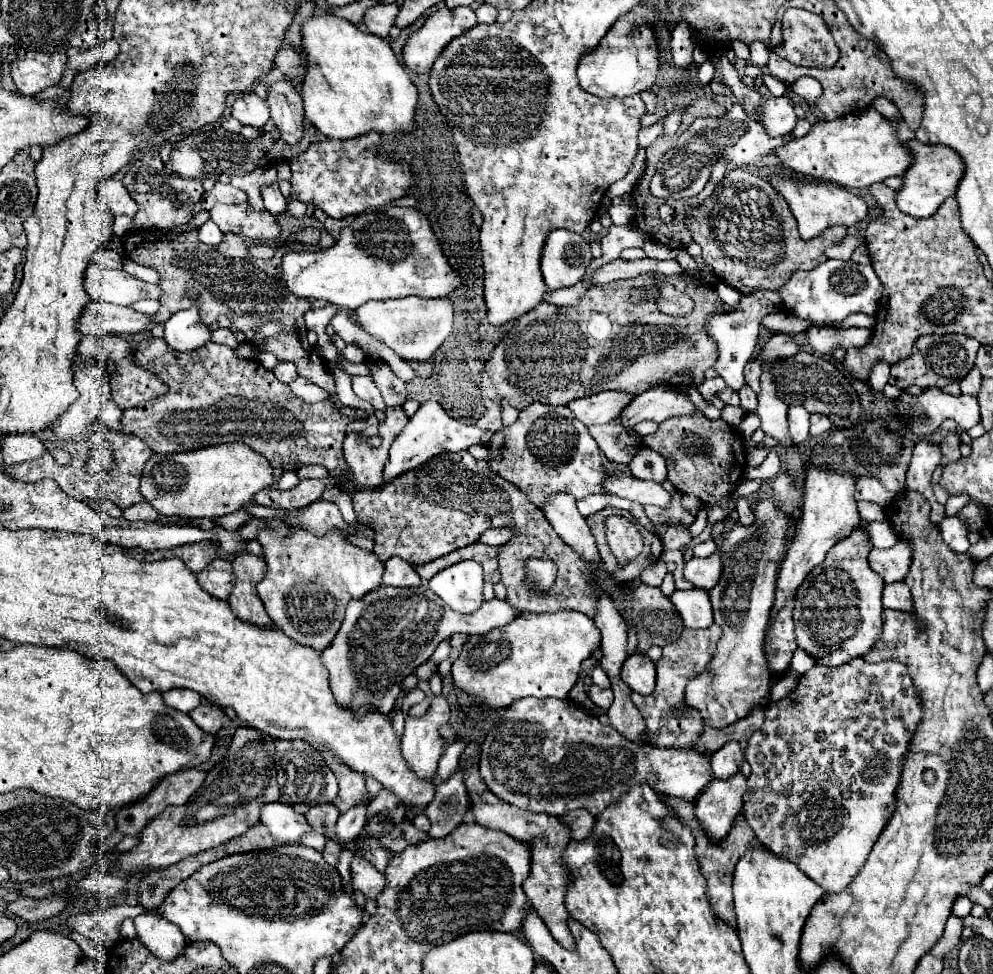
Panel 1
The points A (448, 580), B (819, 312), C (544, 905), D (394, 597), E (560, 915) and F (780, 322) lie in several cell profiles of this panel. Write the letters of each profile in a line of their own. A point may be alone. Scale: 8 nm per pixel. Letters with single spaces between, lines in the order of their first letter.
A
B
C E
D
F

